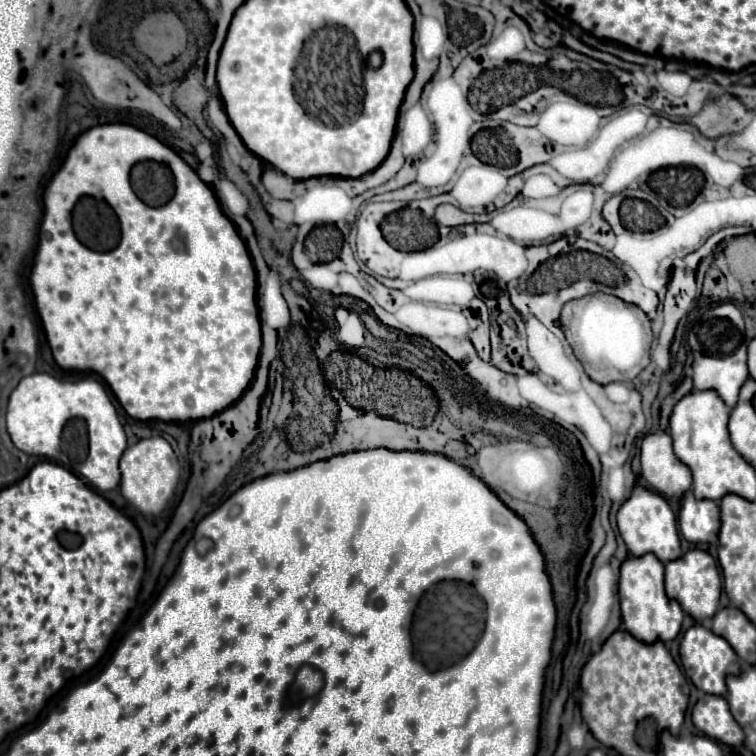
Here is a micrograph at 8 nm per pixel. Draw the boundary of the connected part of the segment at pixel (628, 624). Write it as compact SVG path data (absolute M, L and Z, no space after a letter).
M643 554L639 558L629 556L621 564L619 574L619 600L621 600L621 616L625 628L641 642L669 642L673 640L683 622L681 606L665 594L663 588L663 562L655 558L655 554Z

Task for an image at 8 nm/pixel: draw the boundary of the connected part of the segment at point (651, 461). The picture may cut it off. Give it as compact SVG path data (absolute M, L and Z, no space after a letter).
M663 430L641 442L641 470L647 484L669 500L679 500L691 488L691 470L673 452L671 436Z

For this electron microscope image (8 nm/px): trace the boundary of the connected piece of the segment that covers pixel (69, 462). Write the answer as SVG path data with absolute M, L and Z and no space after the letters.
M31 374L9 396L7 432L21 452L45 456L83 476L95 490L107 492L119 484L119 458L127 446L127 436L109 398L107 386L97 376L61 382L49 374Z

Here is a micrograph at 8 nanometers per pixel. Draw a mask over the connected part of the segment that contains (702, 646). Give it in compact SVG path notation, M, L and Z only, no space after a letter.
M695 624L691 626L683 638L681 638L681 644L679 644L679 654L681 654L681 662L683 662L683 670L685 674L691 678L691 682L707 692L707 694L725 694L727 688L725 688L725 676L727 674L737 674L739 668L741 668L741 662L735 654L735 650L729 646L727 640L719 638L717 634L713 634L711 630L703 628L701 624Z

